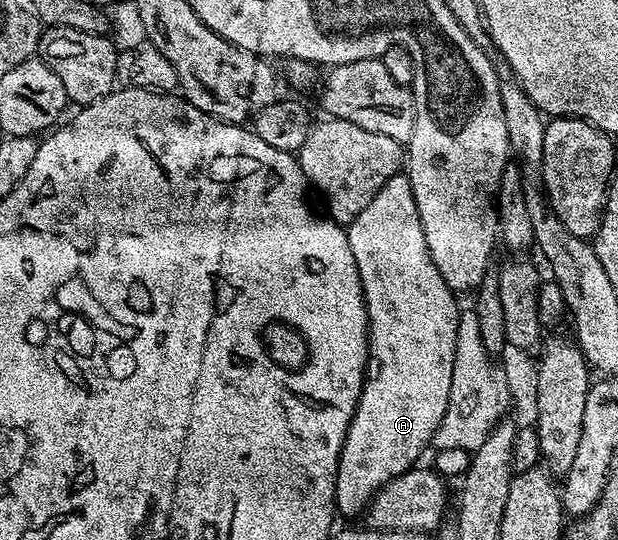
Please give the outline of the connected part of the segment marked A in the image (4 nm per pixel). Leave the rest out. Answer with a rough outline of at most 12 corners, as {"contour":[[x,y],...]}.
{"contour":[[408,174],[347,234],[372,363],[340,514],[418,466],[447,413],[455,293]]}

